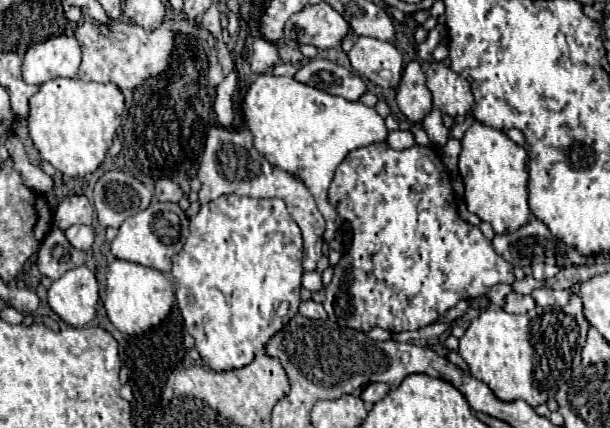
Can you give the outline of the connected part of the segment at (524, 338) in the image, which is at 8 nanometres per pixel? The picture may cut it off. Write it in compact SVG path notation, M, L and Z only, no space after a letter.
M571 294L569 304L563 308L537 306L537 308L529 310L527 314L519 314L519 316L507 314L501 308L497 308L497 310L487 308L469 324L465 336L459 340L457 352L467 362L469 372L477 380L485 382L499 400L505 400L505 402L525 400L529 406L535 408L535 406L547 402L547 398L555 396L557 388L569 380L573 368L581 362L581 350L585 346L589 326L591 324L583 316L583 304L581 304L581 298L577 294Z

